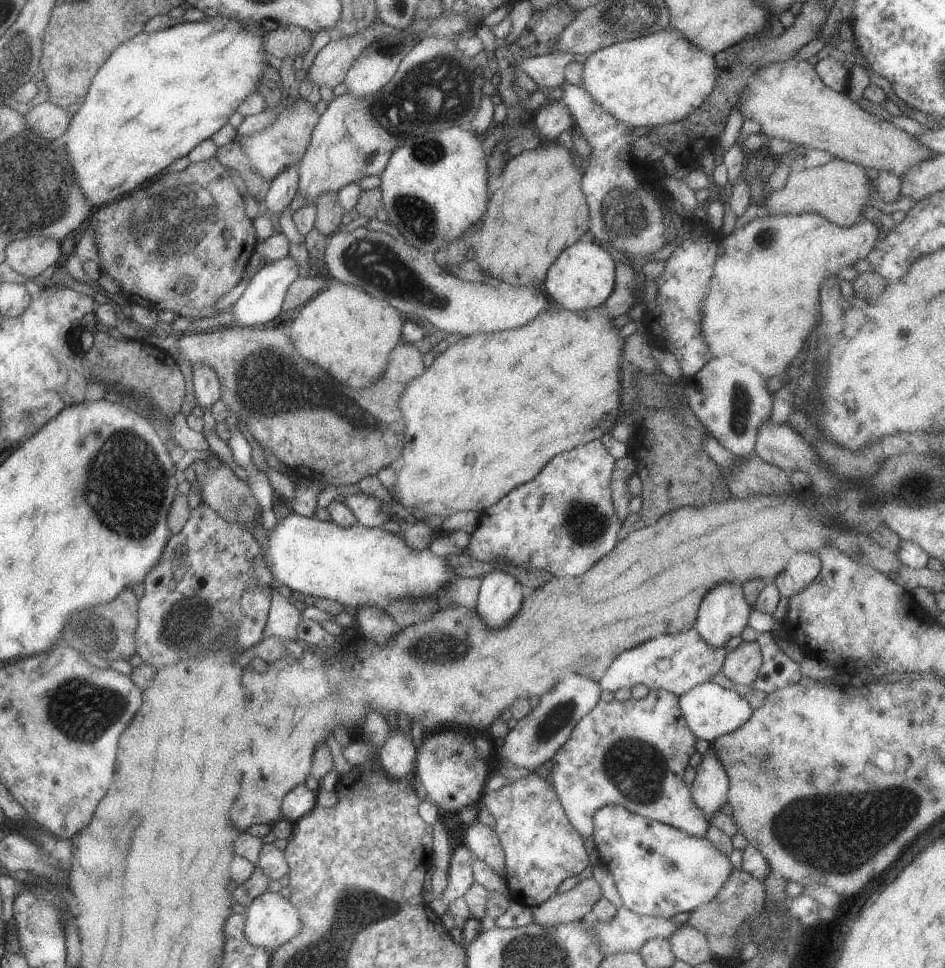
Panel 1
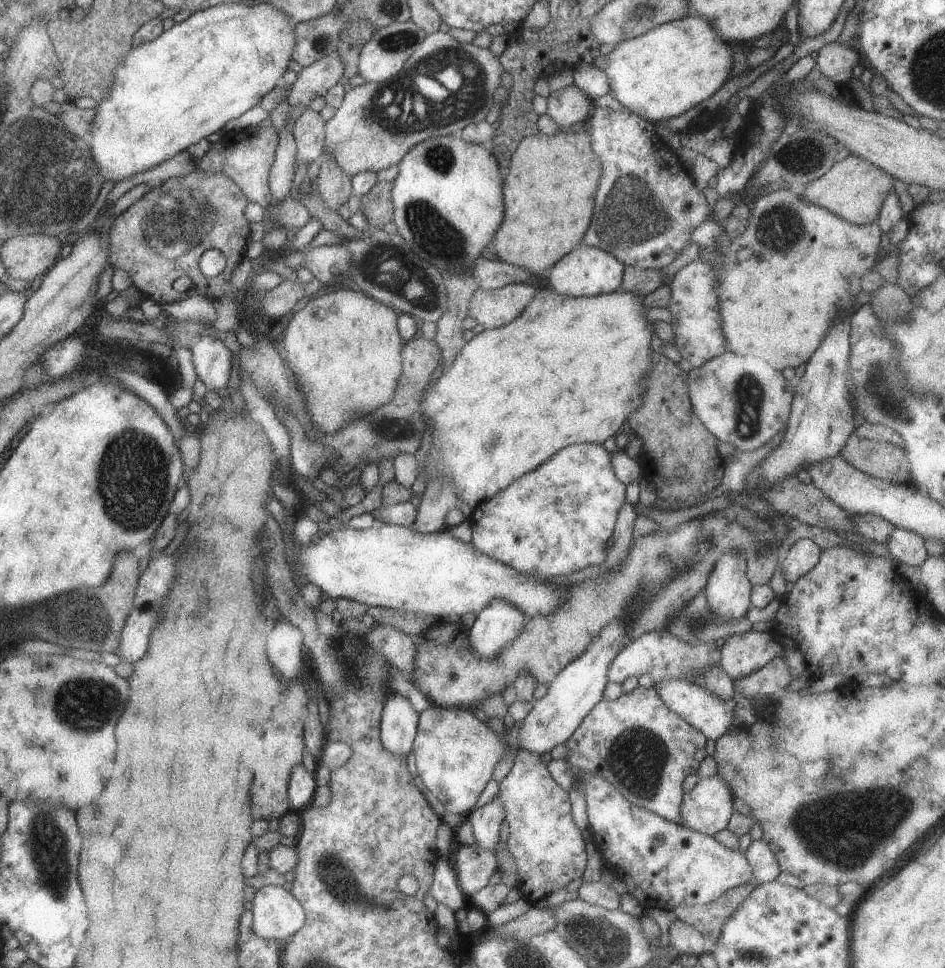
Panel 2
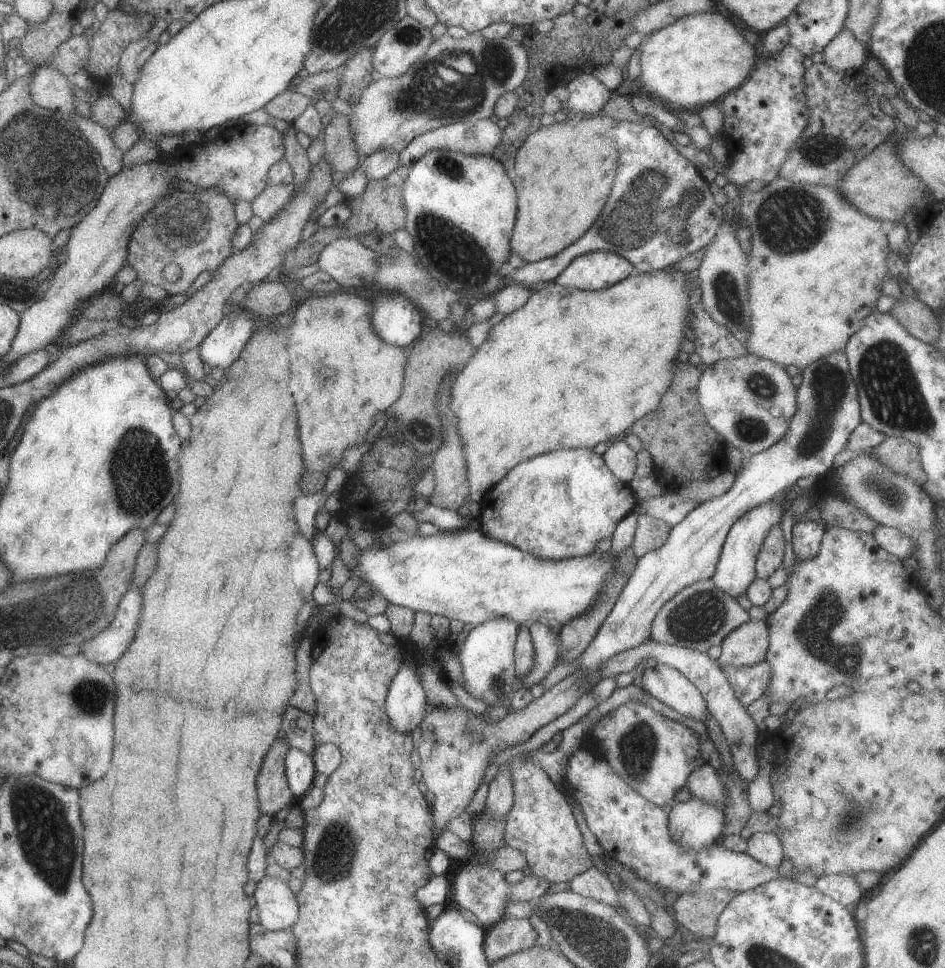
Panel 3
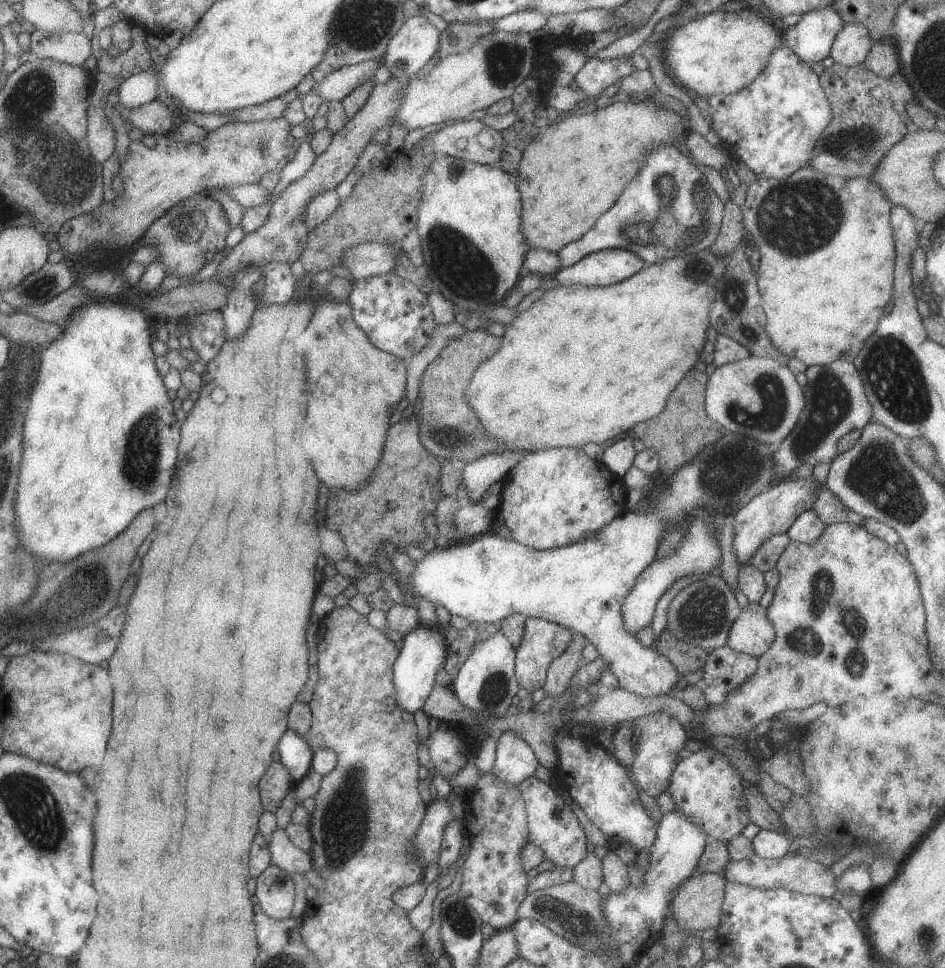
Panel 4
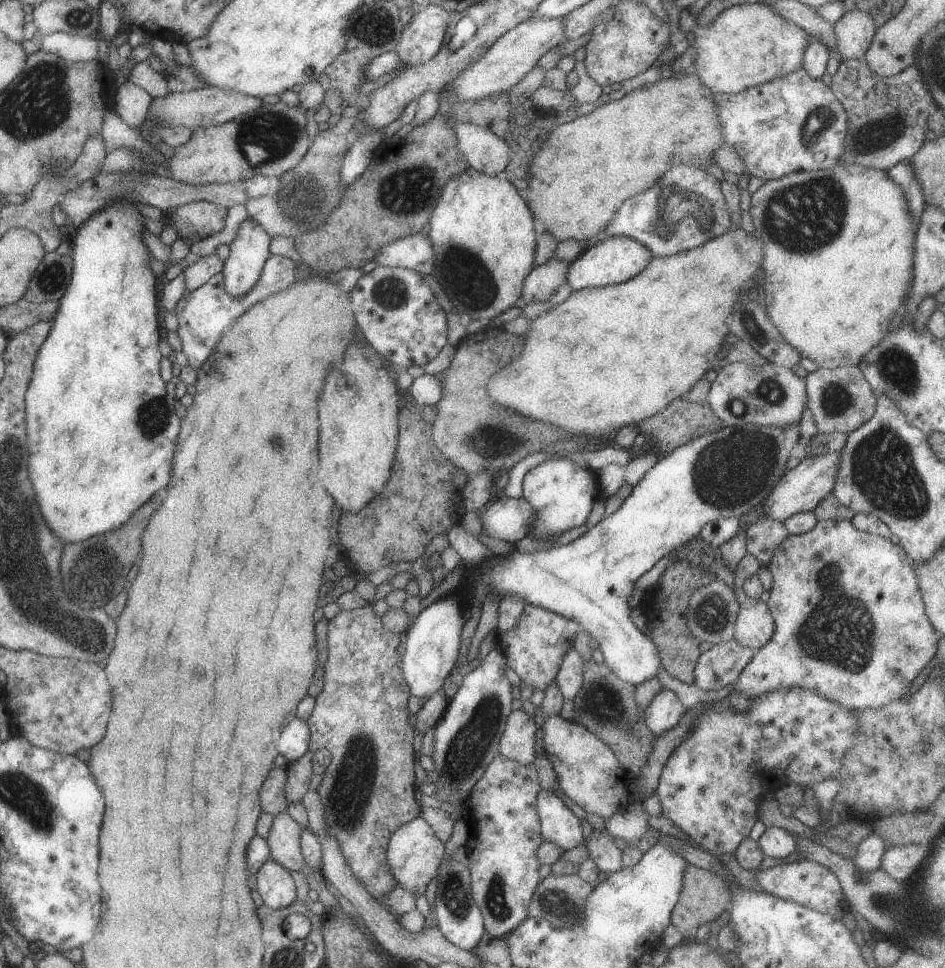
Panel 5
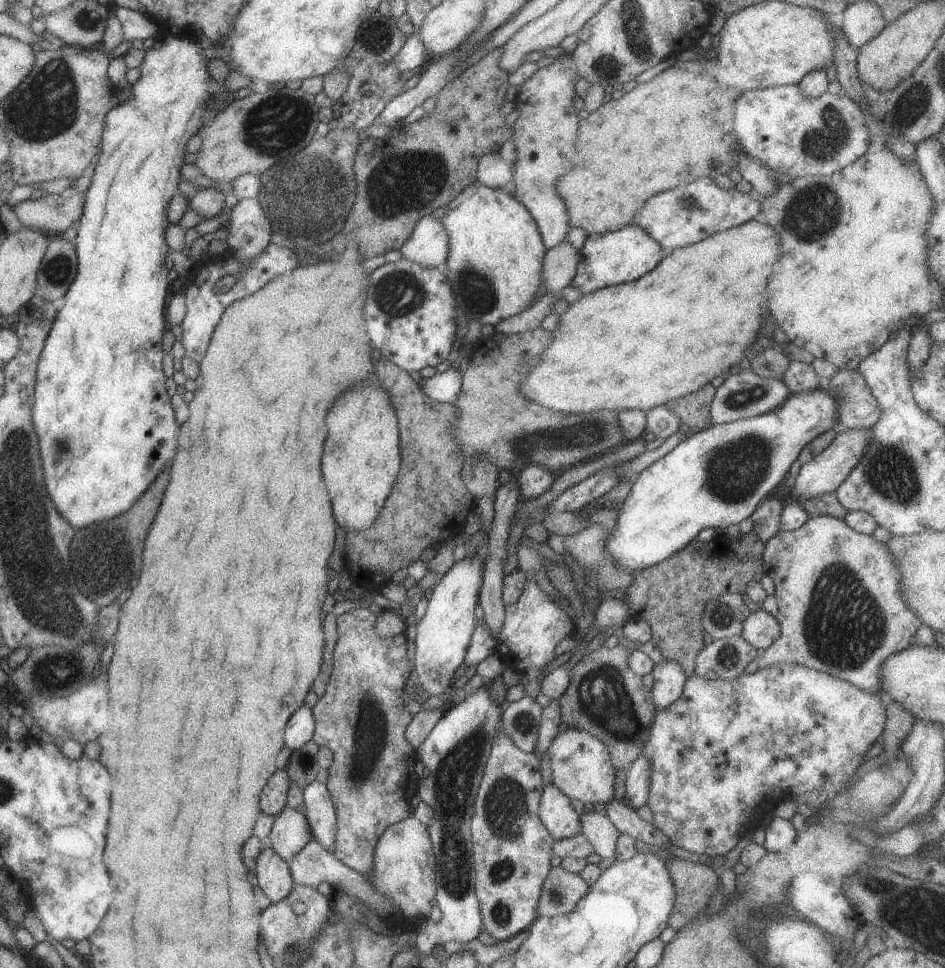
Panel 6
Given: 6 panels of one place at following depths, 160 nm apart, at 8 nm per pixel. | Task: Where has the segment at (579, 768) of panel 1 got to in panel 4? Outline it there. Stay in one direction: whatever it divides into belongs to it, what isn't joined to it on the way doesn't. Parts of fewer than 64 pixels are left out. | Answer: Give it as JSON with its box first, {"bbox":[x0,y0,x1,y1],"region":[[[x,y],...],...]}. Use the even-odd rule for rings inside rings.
{"bbox":[631,711,688,798],"region":[[[655,711],[634,721],[634,743],[636,744],[635,756],[631,763],[631,779],[645,794],[655,798],[666,791],[669,784],[669,775],[676,764],[675,755],[681,750],[688,739],[681,723],[671,715]]]}

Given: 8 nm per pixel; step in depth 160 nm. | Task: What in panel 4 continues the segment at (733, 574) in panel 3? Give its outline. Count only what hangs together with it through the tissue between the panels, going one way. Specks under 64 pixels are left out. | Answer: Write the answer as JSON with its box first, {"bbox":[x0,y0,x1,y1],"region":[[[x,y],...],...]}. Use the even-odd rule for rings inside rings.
{"bbox":[732,475,824,563],"region":[[[811,475],[800,479],[793,476],[781,478],[749,502],[741,505],[733,514],[734,535],[732,536],[732,547],[739,563],[747,563],[748,558],[764,540],[774,534],[785,533],[797,516],[803,511],[811,510],[816,496],[823,488],[824,486],[818,487]]]}

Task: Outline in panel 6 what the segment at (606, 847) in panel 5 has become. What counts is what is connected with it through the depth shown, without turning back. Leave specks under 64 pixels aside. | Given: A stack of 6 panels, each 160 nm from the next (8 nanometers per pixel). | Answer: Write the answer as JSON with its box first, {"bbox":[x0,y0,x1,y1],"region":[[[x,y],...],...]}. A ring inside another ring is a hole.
{"bbox":[579,811,620,860],"region":[[[582,811],[579,815],[581,830],[592,844],[592,850],[599,858],[614,860],[615,843],[620,833],[605,815],[596,811]]]}

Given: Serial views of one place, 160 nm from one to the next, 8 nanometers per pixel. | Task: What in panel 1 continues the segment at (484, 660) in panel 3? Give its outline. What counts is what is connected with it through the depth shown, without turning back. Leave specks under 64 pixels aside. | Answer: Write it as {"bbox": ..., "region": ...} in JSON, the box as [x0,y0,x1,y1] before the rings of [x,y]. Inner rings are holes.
{"bbox":[476,567,521,630],"region":[[[496,567],[482,577],[478,590],[476,608],[483,624],[491,630],[505,628],[511,616],[521,606],[521,585],[513,576]]]}

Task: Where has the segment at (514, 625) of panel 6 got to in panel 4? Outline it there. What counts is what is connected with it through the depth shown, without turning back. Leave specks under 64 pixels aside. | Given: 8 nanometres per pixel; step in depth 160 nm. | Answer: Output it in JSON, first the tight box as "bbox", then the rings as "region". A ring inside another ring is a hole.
{"bbox":[514,617,574,693],"region":[[[524,617],[523,626],[523,634],[514,647],[514,675],[519,688],[532,693],[537,688],[542,688],[549,664],[569,646],[574,632],[554,622],[535,617]]]}

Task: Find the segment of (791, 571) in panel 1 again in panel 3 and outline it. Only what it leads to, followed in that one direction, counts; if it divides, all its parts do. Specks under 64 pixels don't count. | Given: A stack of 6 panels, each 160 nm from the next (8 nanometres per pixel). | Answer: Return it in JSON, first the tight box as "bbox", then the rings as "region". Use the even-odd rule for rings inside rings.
{"bbox":[791,520,826,561],"region":[[[821,520],[798,521],[791,529],[792,551],[797,561],[812,559],[817,554],[826,526]]]}

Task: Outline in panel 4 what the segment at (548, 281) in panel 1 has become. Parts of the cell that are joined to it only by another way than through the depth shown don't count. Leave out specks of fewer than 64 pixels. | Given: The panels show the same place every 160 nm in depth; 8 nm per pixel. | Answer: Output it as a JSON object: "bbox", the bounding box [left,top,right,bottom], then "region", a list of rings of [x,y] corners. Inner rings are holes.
{"bbox":[550,249,645,287],"region":[[[603,249],[559,269],[550,280],[564,287],[606,287],[633,276],[645,263],[629,249]]]}

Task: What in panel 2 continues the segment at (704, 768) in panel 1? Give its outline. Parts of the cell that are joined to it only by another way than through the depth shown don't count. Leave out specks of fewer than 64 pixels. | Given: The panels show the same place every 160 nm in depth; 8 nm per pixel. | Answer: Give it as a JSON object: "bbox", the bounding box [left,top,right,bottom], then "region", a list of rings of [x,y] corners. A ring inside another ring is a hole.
{"bbox":[678,774,733,837],"region":[[[717,774],[700,777],[697,784],[683,795],[678,824],[712,837],[726,828],[733,814],[733,796],[730,794],[727,784]]]}

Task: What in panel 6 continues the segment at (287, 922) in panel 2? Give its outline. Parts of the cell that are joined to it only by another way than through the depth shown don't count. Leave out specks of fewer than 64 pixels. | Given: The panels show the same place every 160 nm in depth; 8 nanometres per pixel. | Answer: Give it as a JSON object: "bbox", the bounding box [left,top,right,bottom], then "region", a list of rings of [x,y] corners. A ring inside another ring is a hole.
{"bbox":[255,844,294,903],"region":[[[267,844],[257,856],[255,876],[257,876],[259,888],[273,903],[285,898],[294,885],[288,863]]]}

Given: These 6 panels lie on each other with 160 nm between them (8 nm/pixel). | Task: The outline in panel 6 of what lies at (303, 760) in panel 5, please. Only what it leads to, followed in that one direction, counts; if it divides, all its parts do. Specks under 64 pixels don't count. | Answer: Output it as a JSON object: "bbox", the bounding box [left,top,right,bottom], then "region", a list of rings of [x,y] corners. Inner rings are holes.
{"bbox":[285,740,319,788],"region":[[[311,740],[306,742],[301,748],[292,751],[288,757],[285,771],[290,780],[301,788],[315,778],[315,774],[319,769],[316,761],[318,750],[318,744]]]}

